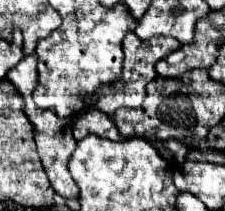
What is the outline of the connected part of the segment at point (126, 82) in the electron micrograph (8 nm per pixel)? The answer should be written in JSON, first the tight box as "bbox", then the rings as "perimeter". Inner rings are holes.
{"bbox":[111,32,181,108],"perimeter":[[[133,32],[125,36],[123,40],[123,52],[125,52],[125,64],[123,64],[123,74],[117,84],[111,84],[111,88],[117,92],[124,91],[125,86],[131,86],[135,90],[130,104],[125,106],[130,108],[140,107],[147,95],[146,86],[157,78],[155,64],[181,48],[181,42],[169,38],[169,36],[155,36],[149,40],[137,38]]]}

